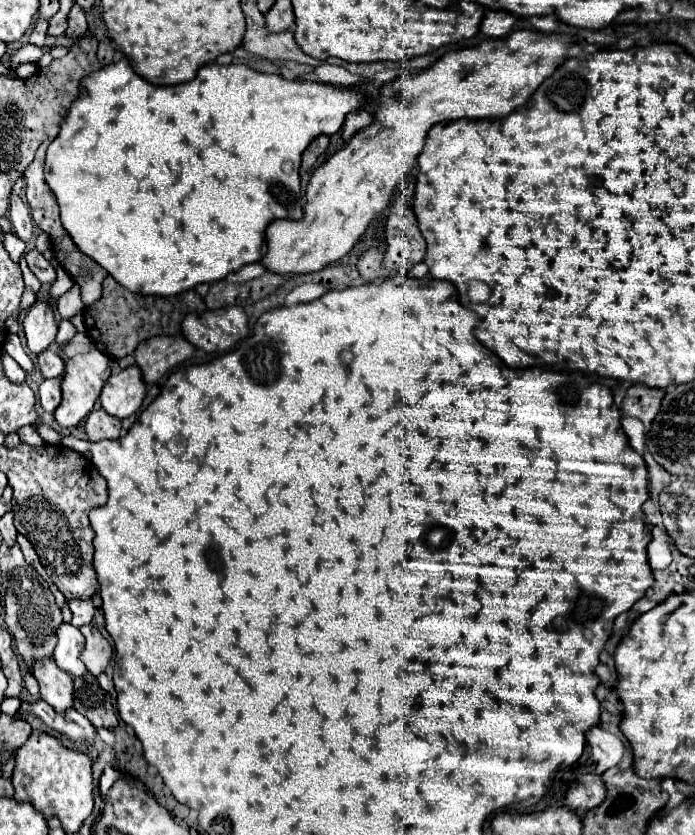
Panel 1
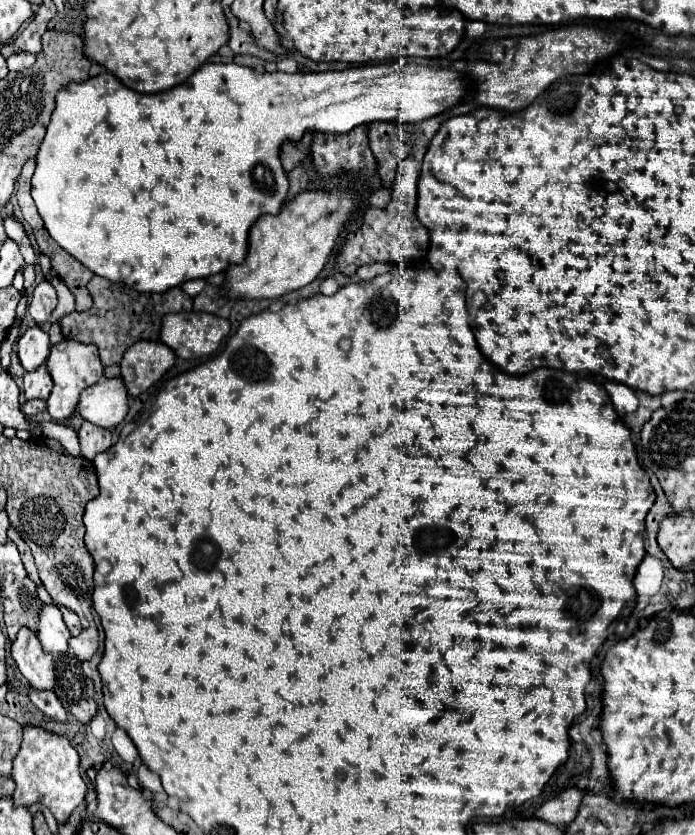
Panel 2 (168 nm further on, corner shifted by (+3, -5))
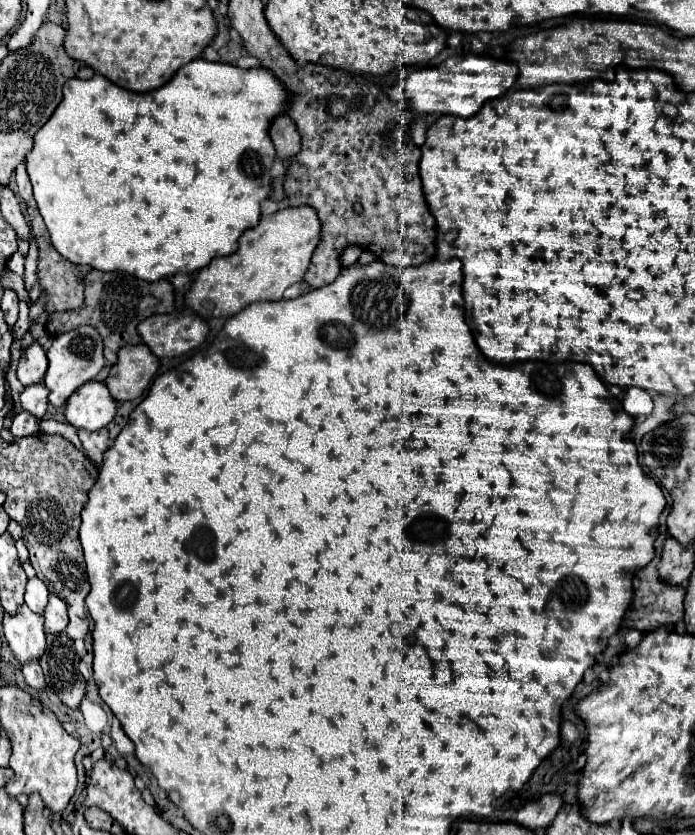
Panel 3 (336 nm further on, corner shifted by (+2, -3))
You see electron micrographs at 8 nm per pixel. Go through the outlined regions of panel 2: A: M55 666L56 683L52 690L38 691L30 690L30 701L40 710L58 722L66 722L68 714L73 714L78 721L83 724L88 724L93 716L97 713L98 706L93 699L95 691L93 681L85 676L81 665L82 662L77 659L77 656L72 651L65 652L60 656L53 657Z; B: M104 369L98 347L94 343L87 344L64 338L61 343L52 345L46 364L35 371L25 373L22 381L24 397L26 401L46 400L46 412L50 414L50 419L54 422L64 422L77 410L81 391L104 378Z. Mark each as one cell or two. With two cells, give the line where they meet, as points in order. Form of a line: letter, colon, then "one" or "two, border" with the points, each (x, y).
A: two, border (52, 690), (59, 702), (68, 713)
B: two, border (46, 364), (49, 378), (52, 381), (51, 392), (46, 400)

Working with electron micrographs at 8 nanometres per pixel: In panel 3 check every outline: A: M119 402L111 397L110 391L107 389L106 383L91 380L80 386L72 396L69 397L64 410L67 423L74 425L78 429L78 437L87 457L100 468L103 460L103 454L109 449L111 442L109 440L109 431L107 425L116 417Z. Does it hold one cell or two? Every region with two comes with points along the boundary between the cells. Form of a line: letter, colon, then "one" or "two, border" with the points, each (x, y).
A: two, border (106, 428), (102, 427), (97, 430), (81, 428), (79, 430)

